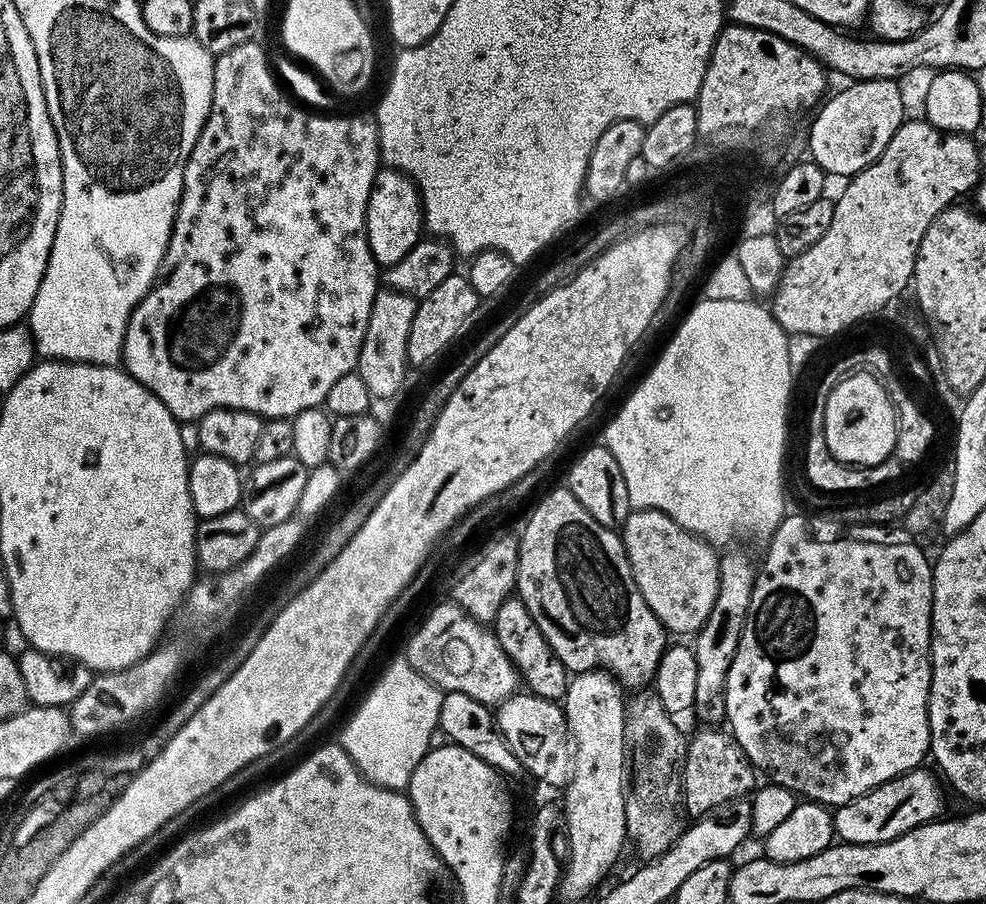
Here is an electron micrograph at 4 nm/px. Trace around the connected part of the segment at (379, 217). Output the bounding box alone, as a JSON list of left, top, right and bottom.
[366,167,424,265]

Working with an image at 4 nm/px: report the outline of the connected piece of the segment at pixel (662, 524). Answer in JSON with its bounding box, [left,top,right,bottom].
[622,508,720,634]

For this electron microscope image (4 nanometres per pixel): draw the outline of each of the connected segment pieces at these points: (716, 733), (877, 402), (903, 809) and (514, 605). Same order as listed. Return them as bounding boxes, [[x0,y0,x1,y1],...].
[[682,726,758,818],[824,372,896,468],[832,766,945,844],[490,594,570,702]]

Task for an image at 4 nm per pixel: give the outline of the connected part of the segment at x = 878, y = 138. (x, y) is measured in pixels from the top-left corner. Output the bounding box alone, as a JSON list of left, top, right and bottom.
[807,80,906,177]

